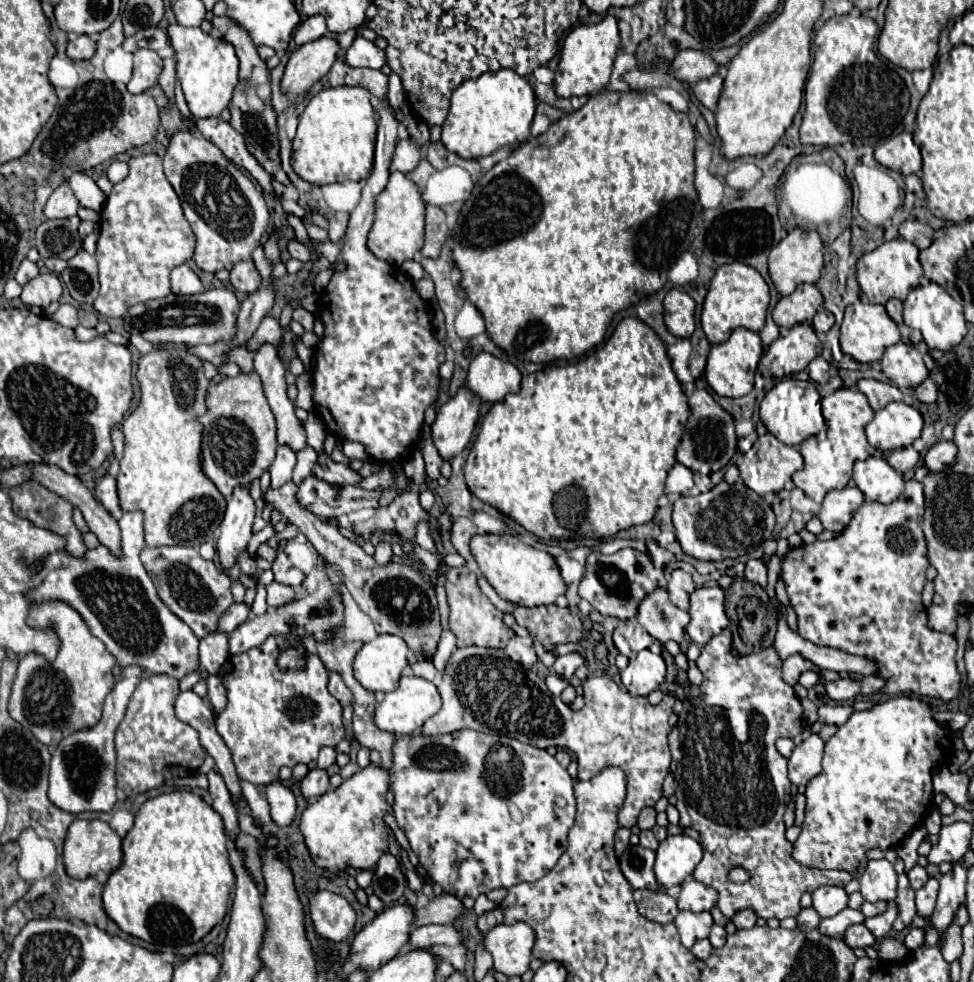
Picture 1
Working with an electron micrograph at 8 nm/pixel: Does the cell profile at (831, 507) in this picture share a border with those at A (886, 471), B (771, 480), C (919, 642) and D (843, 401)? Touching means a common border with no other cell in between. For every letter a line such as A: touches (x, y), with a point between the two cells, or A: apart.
A: touches (861, 492)
B: apart
C: touches (853, 515)
D: touches (832, 490)

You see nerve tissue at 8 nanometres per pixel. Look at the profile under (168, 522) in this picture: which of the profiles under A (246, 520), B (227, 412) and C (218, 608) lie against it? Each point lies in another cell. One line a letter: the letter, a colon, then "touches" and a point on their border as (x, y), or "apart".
A: touches (222, 518)
B: touches (200, 446)
C: touches (172, 545)

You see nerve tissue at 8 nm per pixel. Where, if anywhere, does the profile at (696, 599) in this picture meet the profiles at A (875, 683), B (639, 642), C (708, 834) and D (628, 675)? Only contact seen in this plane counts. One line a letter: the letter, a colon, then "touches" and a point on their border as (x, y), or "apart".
A: apart
B: apart
C: touches (715, 636)
D: apart

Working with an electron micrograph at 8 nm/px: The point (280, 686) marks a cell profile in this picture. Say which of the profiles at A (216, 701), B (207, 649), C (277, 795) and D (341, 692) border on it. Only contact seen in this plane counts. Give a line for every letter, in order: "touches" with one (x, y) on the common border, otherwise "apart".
A: touches (225, 692)
B: touches (222, 664)
C: touches (269, 783)
D: touches (330, 692)

